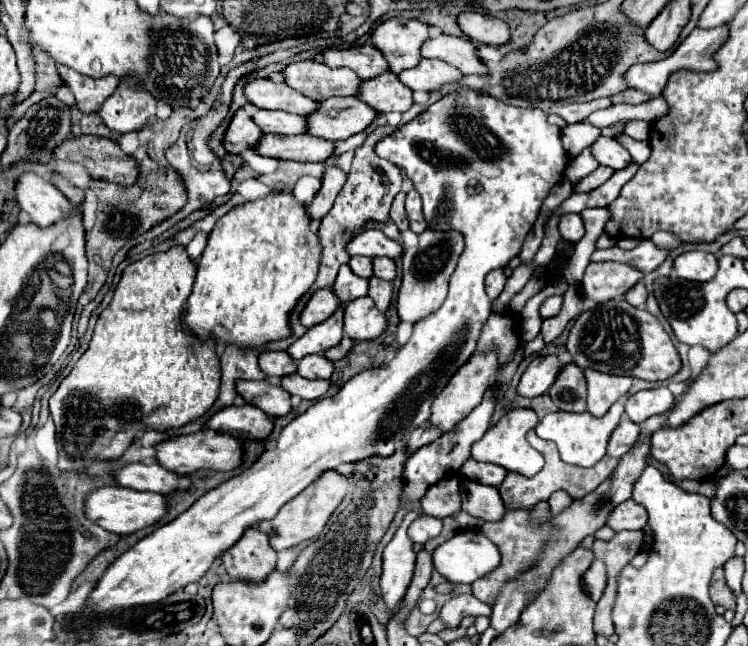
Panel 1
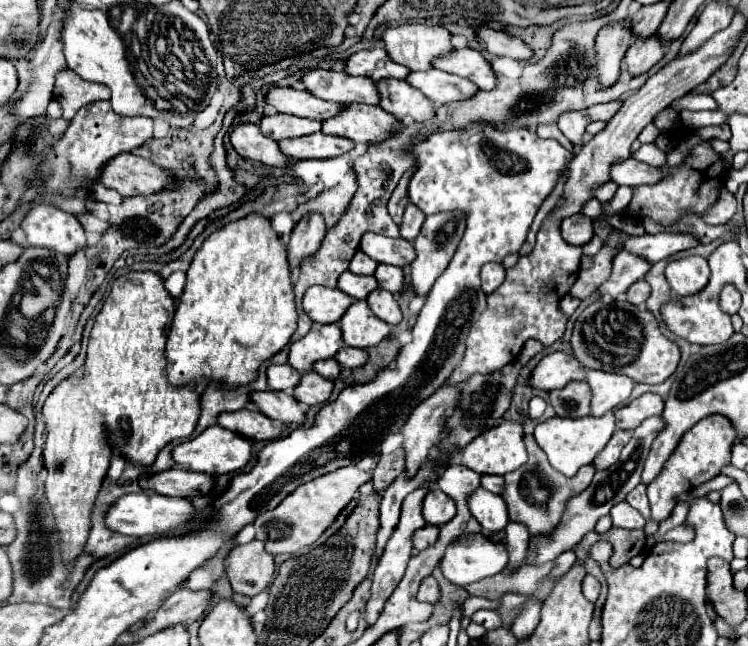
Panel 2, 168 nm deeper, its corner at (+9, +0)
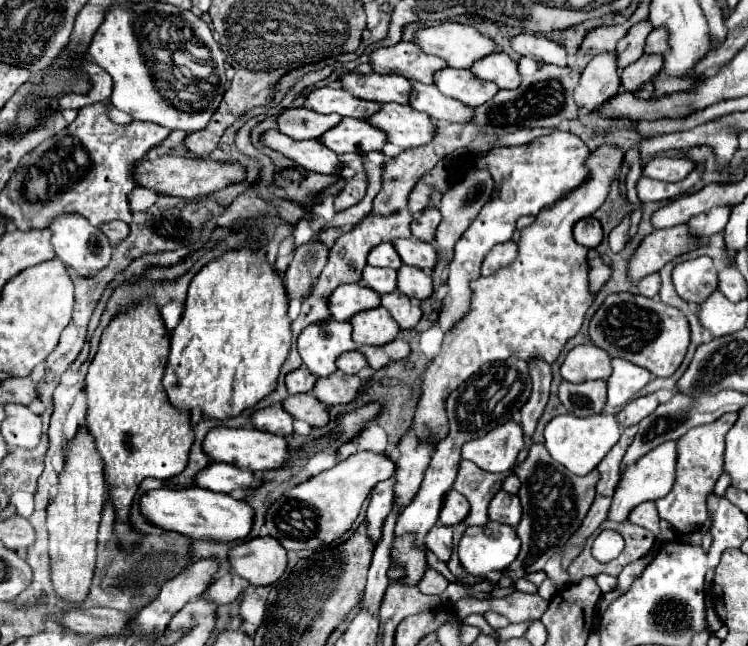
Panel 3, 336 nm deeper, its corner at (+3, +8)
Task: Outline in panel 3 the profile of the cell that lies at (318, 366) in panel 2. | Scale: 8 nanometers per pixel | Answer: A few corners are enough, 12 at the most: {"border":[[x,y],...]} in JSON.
{"border":[[361,352],[339,356],[337,368],[359,374],[367,364]]}

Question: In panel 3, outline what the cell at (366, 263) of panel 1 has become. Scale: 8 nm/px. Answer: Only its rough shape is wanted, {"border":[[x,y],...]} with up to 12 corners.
{"border":[[391,242],[373,248],[371,266],[399,270],[403,264]]}

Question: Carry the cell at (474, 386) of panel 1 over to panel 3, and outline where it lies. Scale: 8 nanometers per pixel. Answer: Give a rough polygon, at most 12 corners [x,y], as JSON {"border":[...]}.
{"border":[[411,430],[399,442],[397,508],[411,504],[429,466],[433,446]]}

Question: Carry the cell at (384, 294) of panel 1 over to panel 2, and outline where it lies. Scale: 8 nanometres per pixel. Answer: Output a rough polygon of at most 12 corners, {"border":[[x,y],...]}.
{"border":[[373,290],[367,296],[371,312],[391,326],[401,310],[391,292]]}

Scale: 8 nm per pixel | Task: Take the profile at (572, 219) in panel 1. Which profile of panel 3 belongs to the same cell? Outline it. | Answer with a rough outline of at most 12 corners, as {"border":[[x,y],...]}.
{"border":[[583,218],[573,228],[575,242],[597,248],[603,230],[595,218]]}

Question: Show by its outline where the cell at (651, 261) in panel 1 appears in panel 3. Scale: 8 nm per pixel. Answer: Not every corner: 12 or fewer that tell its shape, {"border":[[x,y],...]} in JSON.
{"border":[[717,206],[689,220],[699,238],[721,232],[731,206]]}

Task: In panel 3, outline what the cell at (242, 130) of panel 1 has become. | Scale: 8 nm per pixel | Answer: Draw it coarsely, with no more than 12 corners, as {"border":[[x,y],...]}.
{"border":[[277,130],[265,146],[305,170],[339,176],[343,162],[319,140],[297,142]]}

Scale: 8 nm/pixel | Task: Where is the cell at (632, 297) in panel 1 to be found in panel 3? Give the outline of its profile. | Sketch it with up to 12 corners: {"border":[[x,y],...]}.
{"border":[[659,274],[641,278],[643,296],[653,298],[661,288]]}

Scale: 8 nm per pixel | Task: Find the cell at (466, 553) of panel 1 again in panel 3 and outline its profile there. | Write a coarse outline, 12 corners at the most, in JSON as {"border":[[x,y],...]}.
{"border":[[489,520],[459,542],[475,576],[505,570],[519,554],[513,526]]}

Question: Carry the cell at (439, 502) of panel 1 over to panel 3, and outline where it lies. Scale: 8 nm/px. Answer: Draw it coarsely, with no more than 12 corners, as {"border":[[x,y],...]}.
{"border":[[451,490],[445,498],[439,522],[457,526],[469,514],[469,502]]}

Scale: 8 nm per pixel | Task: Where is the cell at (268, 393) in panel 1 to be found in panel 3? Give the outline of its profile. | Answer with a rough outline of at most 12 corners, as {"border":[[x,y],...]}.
{"border":[[293,394],[283,408],[311,426],[325,426],[329,410],[313,394]]}

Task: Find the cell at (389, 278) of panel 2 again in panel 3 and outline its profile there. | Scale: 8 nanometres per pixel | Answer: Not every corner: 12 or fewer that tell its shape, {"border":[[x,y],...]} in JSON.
{"border":[[401,266],[397,290],[425,300],[433,294],[433,280],[419,268]]}

